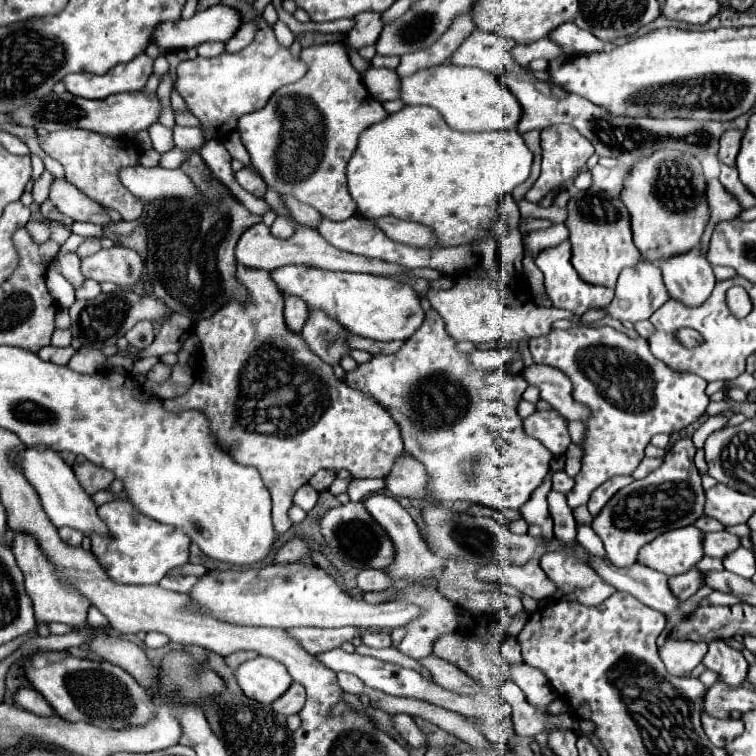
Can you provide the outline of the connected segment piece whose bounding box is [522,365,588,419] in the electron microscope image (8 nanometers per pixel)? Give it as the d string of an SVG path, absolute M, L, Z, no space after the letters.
M530 365L522 369L522 377L530 385L538 387L542 399L550 403L562 417L584 419L588 415L588 409L572 399L572 383L560 369L548 365Z

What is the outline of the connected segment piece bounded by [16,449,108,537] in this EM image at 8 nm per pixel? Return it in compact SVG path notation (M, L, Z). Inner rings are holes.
M24 449L16 457L16 461L20 463L26 479L38 491L42 507L44 507L48 519L54 523L54 527L66 525L66 527L82 531L84 537L90 537L92 533L96 533L96 535L108 533L108 527L104 525L104 521L100 521L100 517L96 513L96 509L98 509L96 503L92 501L92 497L88 493L84 493L84 489L76 481L72 467L66 465L56 451L52 451L52 449Z

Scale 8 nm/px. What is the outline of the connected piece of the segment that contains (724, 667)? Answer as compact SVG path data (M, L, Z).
M722 639L708 643L708 653L704 655L702 663L708 669L718 671L722 675L722 681L730 683L732 687L740 687L748 673L748 661L744 659L744 655Z

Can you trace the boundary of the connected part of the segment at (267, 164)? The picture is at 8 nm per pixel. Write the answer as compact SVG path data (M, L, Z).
M328 43L328 45L314 45L302 49L300 59L308 65L308 73L282 89L278 89L266 107L240 117L236 131L242 137L244 147L250 153L252 167L262 175L268 187L272 187L280 195L292 193L298 201L318 209L322 217L332 221L344 221L356 215L356 203L352 201L348 187L346 187L346 165L358 145L358 137L364 129L372 127L372 123L384 121L388 117L382 103L378 103L368 89L364 87L360 75L348 61L346 47L342 43Z

